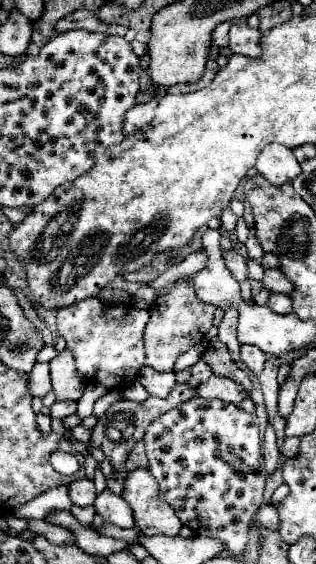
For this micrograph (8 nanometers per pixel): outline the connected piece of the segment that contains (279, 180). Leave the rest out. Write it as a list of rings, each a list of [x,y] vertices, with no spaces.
[[[272,143],[266,145],[256,161],[256,171],[268,179],[272,185],[284,185],[298,177],[300,163],[296,161],[292,149]]]

